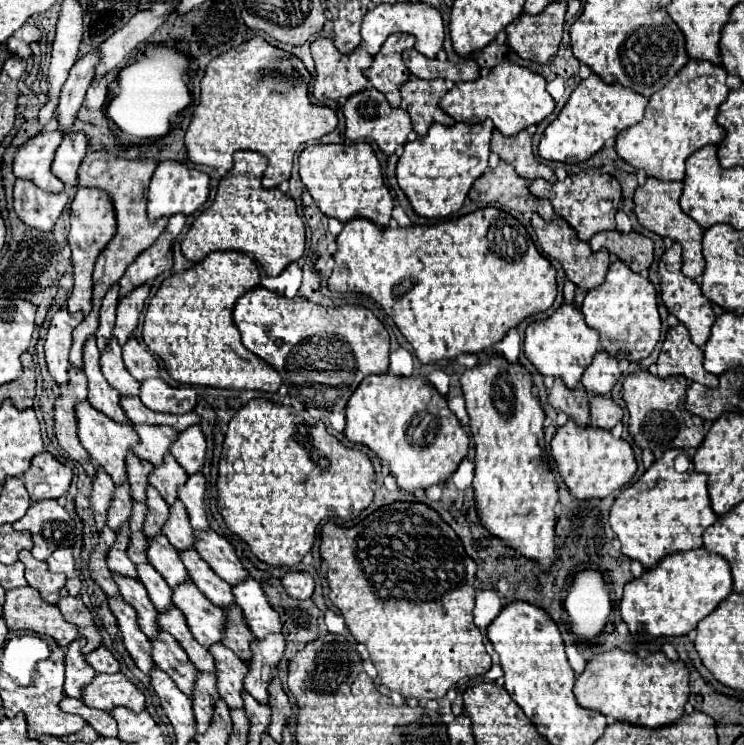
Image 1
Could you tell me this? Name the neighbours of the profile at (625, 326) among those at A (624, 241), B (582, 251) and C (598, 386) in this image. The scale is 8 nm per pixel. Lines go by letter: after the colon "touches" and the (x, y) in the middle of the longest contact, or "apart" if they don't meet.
A: touches (627, 265)
B: touches (604, 276)
C: touches (608, 354)

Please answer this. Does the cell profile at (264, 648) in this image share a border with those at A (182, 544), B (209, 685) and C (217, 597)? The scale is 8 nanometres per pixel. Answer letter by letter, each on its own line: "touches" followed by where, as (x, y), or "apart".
A: apart
B: apart
C: apart

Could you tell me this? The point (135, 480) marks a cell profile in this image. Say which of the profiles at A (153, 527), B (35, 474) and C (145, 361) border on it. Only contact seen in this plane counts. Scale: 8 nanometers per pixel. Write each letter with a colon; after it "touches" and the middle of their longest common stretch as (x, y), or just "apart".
A: touches (146, 494)
B: apart
C: apart

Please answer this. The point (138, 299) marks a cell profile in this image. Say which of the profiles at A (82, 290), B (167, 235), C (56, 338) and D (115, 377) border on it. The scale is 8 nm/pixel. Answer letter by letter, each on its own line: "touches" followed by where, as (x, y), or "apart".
A: apart
B: touches (134, 288)
C: apart
D: touches (117, 340)

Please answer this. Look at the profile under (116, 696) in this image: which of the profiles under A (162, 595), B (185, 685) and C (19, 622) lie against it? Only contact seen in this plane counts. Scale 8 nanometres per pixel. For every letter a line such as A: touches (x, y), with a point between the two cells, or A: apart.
A: apart
B: apart
C: apart

